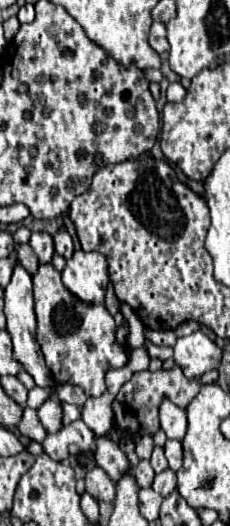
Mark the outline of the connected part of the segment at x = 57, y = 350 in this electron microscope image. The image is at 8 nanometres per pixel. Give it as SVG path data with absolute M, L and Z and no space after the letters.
M40 264L32 276L34 306L38 316L38 344L46 358L54 382L80 386L86 396L100 396L106 392L104 376L108 370L118 370L128 362L128 350L116 338L116 322L104 304L82 302L70 294L60 280L60 272L52 264Z

